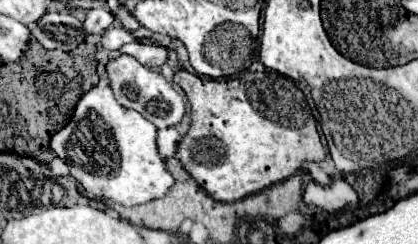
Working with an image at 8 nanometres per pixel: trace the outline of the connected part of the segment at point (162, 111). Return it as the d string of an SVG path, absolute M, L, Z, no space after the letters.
M121 54L121 56L113 58L113 60L109 60L105 70L107 70L109 84L111 84L111 90L115 94L115 100L123 108L137 110L149 122L153 122L157 128L169 128L169 126L175 126L175 124L179 124L183 120L183 116L185 116L183 98L159 72L145 68L133 56L127 56L127 54Z

